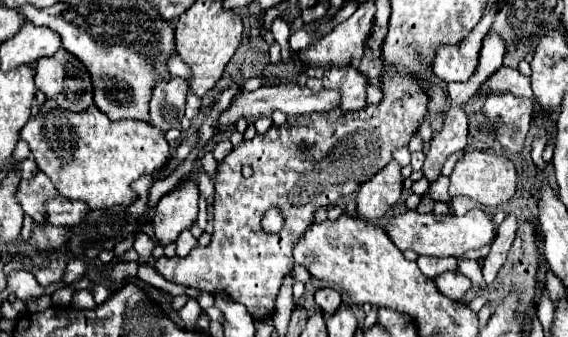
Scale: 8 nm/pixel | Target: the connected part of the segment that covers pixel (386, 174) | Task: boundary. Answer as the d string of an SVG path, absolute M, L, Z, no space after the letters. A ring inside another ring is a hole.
M390 160L374 178L362 184L358 192L358 214L366 220L380 220L400 198L402 194L402 166L396 160Z

